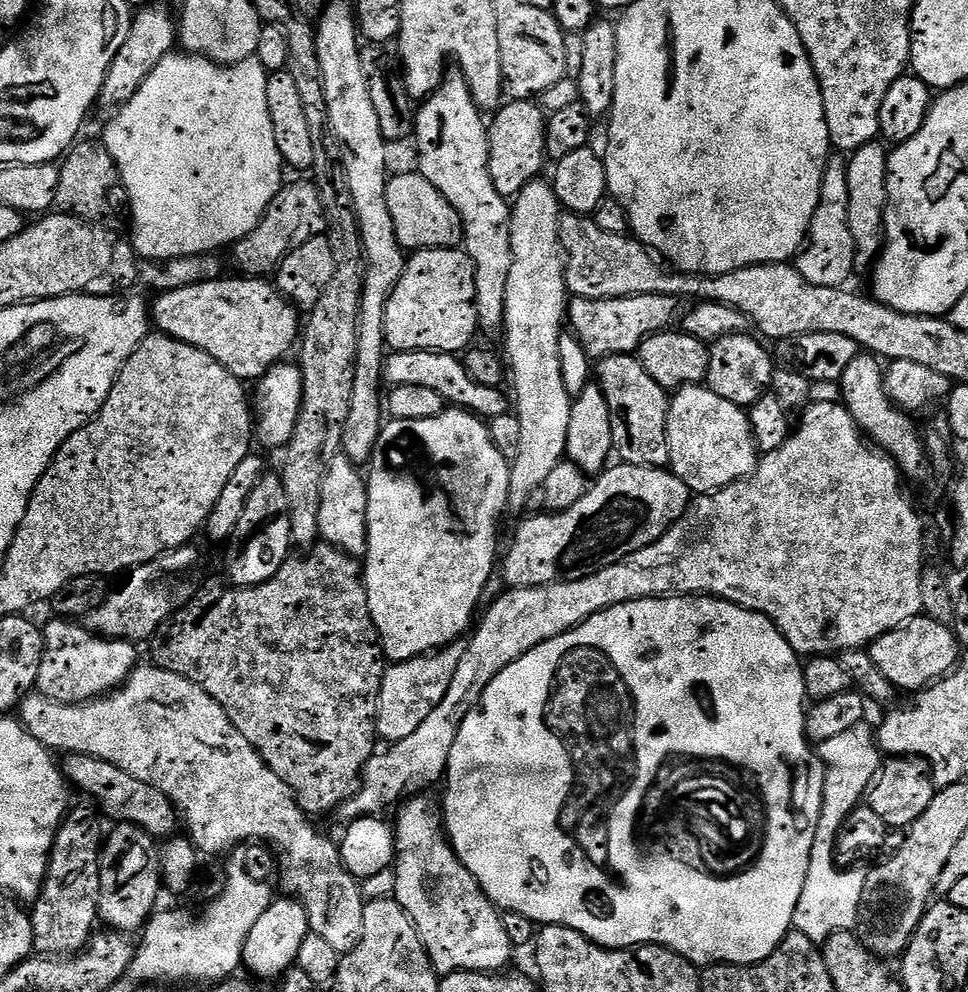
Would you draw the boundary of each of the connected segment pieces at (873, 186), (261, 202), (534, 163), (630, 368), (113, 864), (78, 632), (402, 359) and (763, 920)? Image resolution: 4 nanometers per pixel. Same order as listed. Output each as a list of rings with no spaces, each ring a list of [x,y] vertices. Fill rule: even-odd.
[[[873,142],[851,153],[846,160],[848,166],[846,182],[850,186],[850,234],[854,234],[856,268],[860,270],[868,263],[869,267],[882,251],[884,211],[888,205],[889,155],[889,149],[883,143]]]
[[[176,50],[166,58],[162,58],[162,62],[158,66],[154,66],[150,78],[146,78],[146,82],[142,82],[142,86],[138,86],[138,90],[134,94],[134,98],[130,98],[130,102],[115,109],[113,116],[116,117],[105,126],[102,142],[106,146],[110,158],[114,158],[124,183],[124,189],[128,191],[130,229],[132,228],[130,243],[141,258],[151,257],[148,255],[153,252],[156,255],[153,257],[173,260],[183,256],[201,256],[204,252],[216,252],[224,247],[227,249],[246,234],[250,234],[250,230],[254,230],[254,226],[258,226],[258,222],[264,217],[265,210],[268,209],[273,198],[279,194],[286,180],[284,177],[286,165],[278,150],[278,142],[274,142],[274,122],[270,122],[270,106],[266,106],[266,82],[269,75],[270,73],[255,58],[225,66],[215,64],[204,56],[194,56]],[[136,128],[153,128],[156,132],[136,132]],[[252,128],[260,128],[260,140],[258,137],[252,136]]]
[[[512,100],[493,116],[496,117],[490,120],[488,128],[490,178],[494,178],[500,196],[515,198],[530,181],[541,175],[540,171],[546,165],[546,113],[539,103],[532,100]]]
[[[635,355],[608,356],[599,361],[594,368],[594,376],[600,385],[602,394],[606,394],[606,406],[610,406],[610,430],[612,431],[613,453],[623,463],[643,468],[668,468],[670,450],[668,449],[668,406],[669,393],[661,384],[654,382],[646,374],[646,366]]]
[[[116,824],[113,832],[107,833],[100,854],[100,914],[109,929],[121,934],[136,934],[152,919],[157,911],[156,903],[162,893],[160,871],[161,845],[133,824]],[[133,932],[133,933],[132,933]]]
[[[52,618],[47,625],[43,625],[44,653],[42,666],[38,666],[38,678],[35,691],[41,696],[48,696],[59,704],[81,704],[83,700],[95,700],[98,696],[107,696],[109,692],[116,691],[138,666],[136,660],[137,645],[131,640],[105,640],[89,632],[83,623],[73,622],[68,618]]]
[[[430,350],[392,352],[384,362],[383,383],[392,388],[427,386],[437,394],[442,394],[442,398],[449,405],[462,408],[465,412],[473,412],[475,416],[488,422],[510,411],[509,393],[503,387],[482,386],[482,382],[474,382],[474,378],[470,378],[466,370],[463,359],[451,352],[431,352]]]
[[[651,596],[641,600],[622,602],[618,606],[610,606],[598,614],[594,614],[577,628],[564,632],[558,638],[550,638],[542,642],[542,646],[534,646],[530,654],[522,654],[518,662],[510,662],[498,678],[486,686],[478,704],[466,714],[466,718],[458,730],[454,748],[450,751],[449,764],[444,788],[444,804],[442,800],[442,819],[448,840],[458,854],[462,866],[474,874],[476,881],[482,886],[484,893],[492,899],[493,904],[504,912],[517,912],[530,918],[537,926],[557,924],[570,930],[578,930],[595,944],[604,948],[635,948],[641,944],[658,944],[662,948],[678,953],[697,966],[710,964],[757,964],[762,962],[784,941],[784,937],[793,931],[792,919],[798,906],[798,898],[802,898],[802,886],[806,886],[806,874],[810,870],[810,858],[816,841],[816,831],[820,825],[820,815],[824,805],[824,774],[826,765],[814,755],[813,745],[806,731],[806,693],[804,691],[804,670],[801,657],[786,642],[786,638],[774,626],[770,618],[758,614],[754,610],[746,610],[729,600],[718,596]]]

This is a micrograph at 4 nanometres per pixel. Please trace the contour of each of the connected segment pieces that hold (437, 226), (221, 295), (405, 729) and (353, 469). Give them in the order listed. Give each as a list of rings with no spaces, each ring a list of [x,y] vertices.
[[[418,170],[400,172],[391,177],[386,186],[386,206],[390,206],[390,219],[394,222],[394,234],[398,234],[401,248],[421,252],[424,248],[460,248],[464,242],[464,223],[446,202],[446,198]]]
[[[264,278],[228,279],[211,280],[159,293],[155,297],[156,305],[151,305],[150,320],[155,327],[156,324],[160,327],[157,329],[163,335],[178,338],[190,346],[198,346],[198,350],[206,350],[210,358],[218,358],[218,362],[222,362],[222,366],[226,366],[226,370],[230,370],[230,374],[234,374],[239,380],[256,382],[272,367],[281,363],[291,348],[293,351],[302,332],[302,318],[296,306],[280,293],[275,283]]]
[[[457,642],[438,652],[413,660],[401,660],[385,667],[380,693],[376,699],[376,734],[389,745],[410,736],[438,706],[457,673],[458,662],[466,654],[466,643]]]
[[[339,455],[330,462],[330,470],[322,486],[322,506],[318,510],[320,540],[333,544],[343,552],[357,558],[368,551],[368,482],[361,469],[346,455]]]

